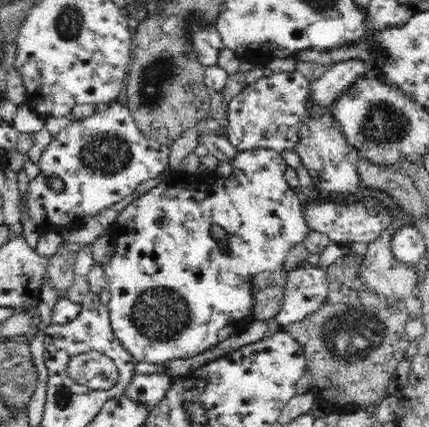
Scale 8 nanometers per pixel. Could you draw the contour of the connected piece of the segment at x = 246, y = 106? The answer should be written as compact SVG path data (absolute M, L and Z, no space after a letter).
M298 71L272 73L259 78L250 88L233 98L227 109L229 141L240 150L265 146L278 152L290 149L296 142L296 130L304 116L307 102L308 81Z

